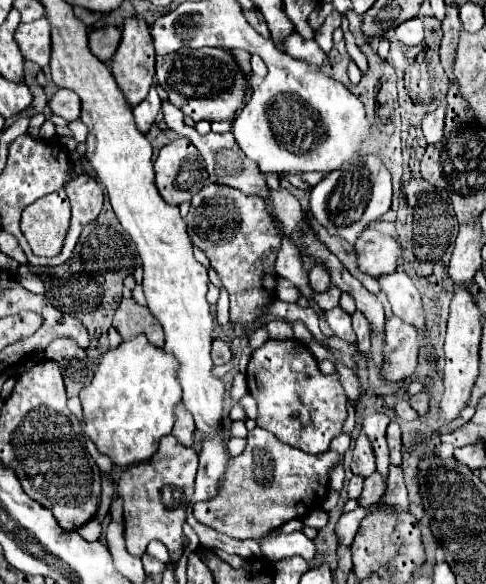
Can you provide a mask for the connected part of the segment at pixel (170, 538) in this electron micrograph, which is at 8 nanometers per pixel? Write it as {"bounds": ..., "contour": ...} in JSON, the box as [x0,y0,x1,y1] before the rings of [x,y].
{"bounds":[118,436,198,556],"contour":[[[174,436],[160,440],[158,452],[140,464],[128,466],[118,482],[118,494],[124,498],[126,550],[132,556],[142,556],[150,540],[160,540],[170,556],[182,556],[182,524],[186,522],[186,508],[194,494],[194,476],[198,470],[198,454],[194,448],[182,446]]]}

